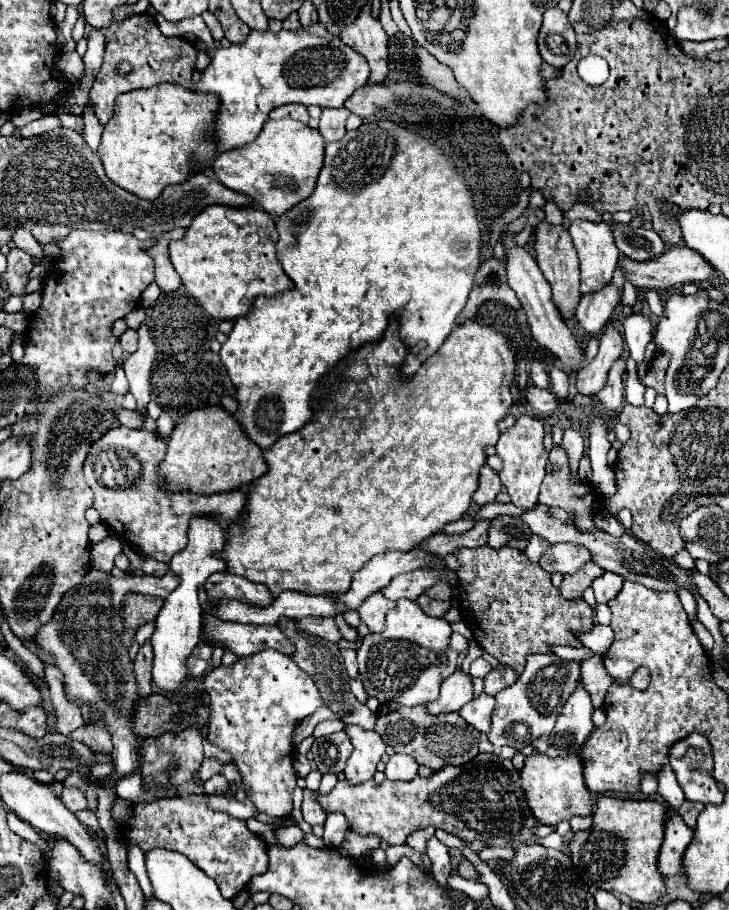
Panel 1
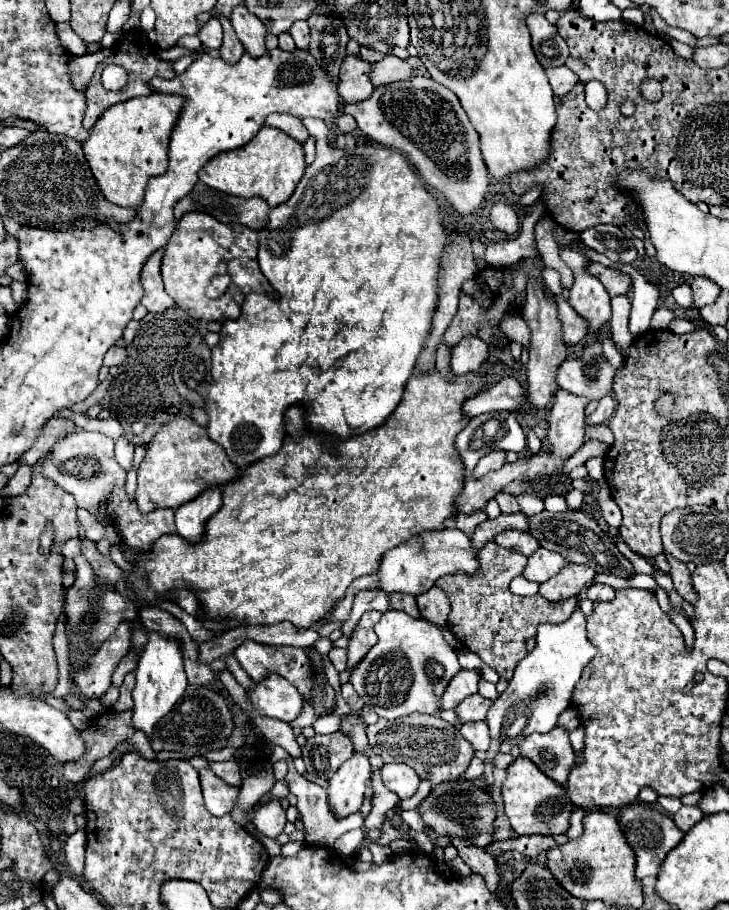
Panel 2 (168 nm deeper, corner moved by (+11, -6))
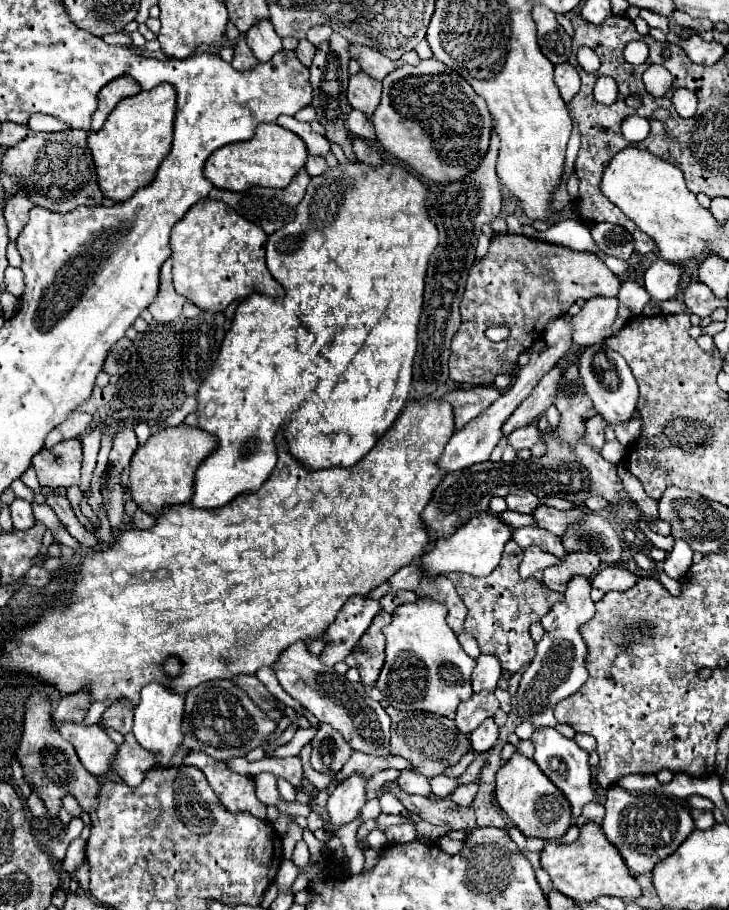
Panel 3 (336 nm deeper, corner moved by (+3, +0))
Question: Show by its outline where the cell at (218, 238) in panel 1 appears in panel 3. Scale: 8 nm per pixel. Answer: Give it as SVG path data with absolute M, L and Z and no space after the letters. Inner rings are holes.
M218 200L196 202L186 216L172 228L172 276L178 294L186 296L200 310L224 312L224 308L252 292L262 292L270 298L284 298L284 288L272 278L264 262L266 232L244 220L232 208Z

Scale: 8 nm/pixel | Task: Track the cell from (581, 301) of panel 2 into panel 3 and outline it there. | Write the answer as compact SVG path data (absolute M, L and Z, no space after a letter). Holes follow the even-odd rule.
M594 296L584 302L582 310L572 316L574 342L580 346L592 346L606 340L612 332L610 326L618 316L618 297Z

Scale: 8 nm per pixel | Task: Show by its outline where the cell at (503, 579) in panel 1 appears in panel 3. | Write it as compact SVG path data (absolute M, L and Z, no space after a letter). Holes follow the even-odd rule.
M510 540L504 548L500 564L492 570L490 576L476 578L476 576L458 572L445 575L454 582L462 602L468 608L468 616L464 620L466 632L476 638L482 654L496 656L502 664L502 668L508 672L518 672L520 668L524 668L526 664L532 662L532 658L536 654L536 644L530 638L528 628L530 628L530 624L540 622L542 616L556 602L560 602L560 598L564 598L564 594L548 590L536 578L522 580L518 576L520 554L524 554L524 550L514 540Z

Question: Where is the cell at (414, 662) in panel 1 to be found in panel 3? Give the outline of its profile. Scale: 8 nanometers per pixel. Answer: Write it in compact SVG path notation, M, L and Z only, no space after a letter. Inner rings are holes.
M420 598L414 604L402 604L382 632L386 636L386 660L376 688L386 696L388 704L400 710L426 710L450 716L460 702L472 696L470 672L474 660L462 650L456 634L446 624L446 608L442 604Z

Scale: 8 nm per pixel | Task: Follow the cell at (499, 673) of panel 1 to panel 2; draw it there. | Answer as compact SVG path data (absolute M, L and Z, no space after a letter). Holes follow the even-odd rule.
M480 694L470 696L468 700L464 700L458 708L456 708L456 716L458 716L458 726L466 724L466 722L476 722L476 720L484 720L486 712L490 710L494 702L482 698Z

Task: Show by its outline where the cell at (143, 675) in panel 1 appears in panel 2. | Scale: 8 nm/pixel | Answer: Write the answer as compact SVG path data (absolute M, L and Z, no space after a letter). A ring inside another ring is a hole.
M128 672L122 686L120 686L120 696L118 696L116 704L112 706L112 712L132 710L132 688L134 688L134 674Z

